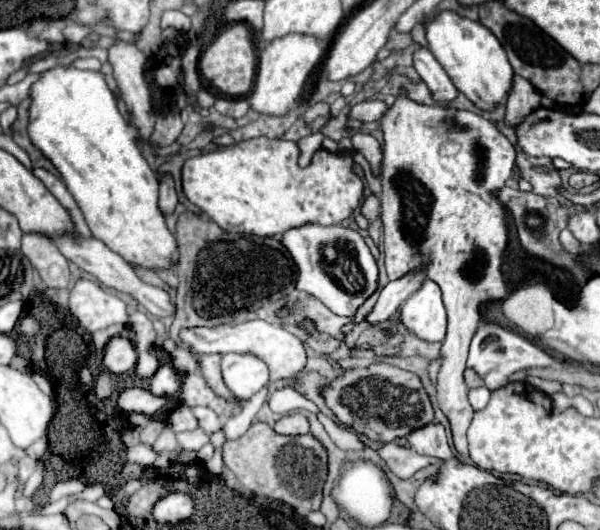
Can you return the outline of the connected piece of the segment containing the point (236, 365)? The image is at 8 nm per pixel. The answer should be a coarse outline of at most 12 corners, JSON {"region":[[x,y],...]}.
{"region":[[227,353],[223,381],[239,399],[269,383],[265,361]]}

